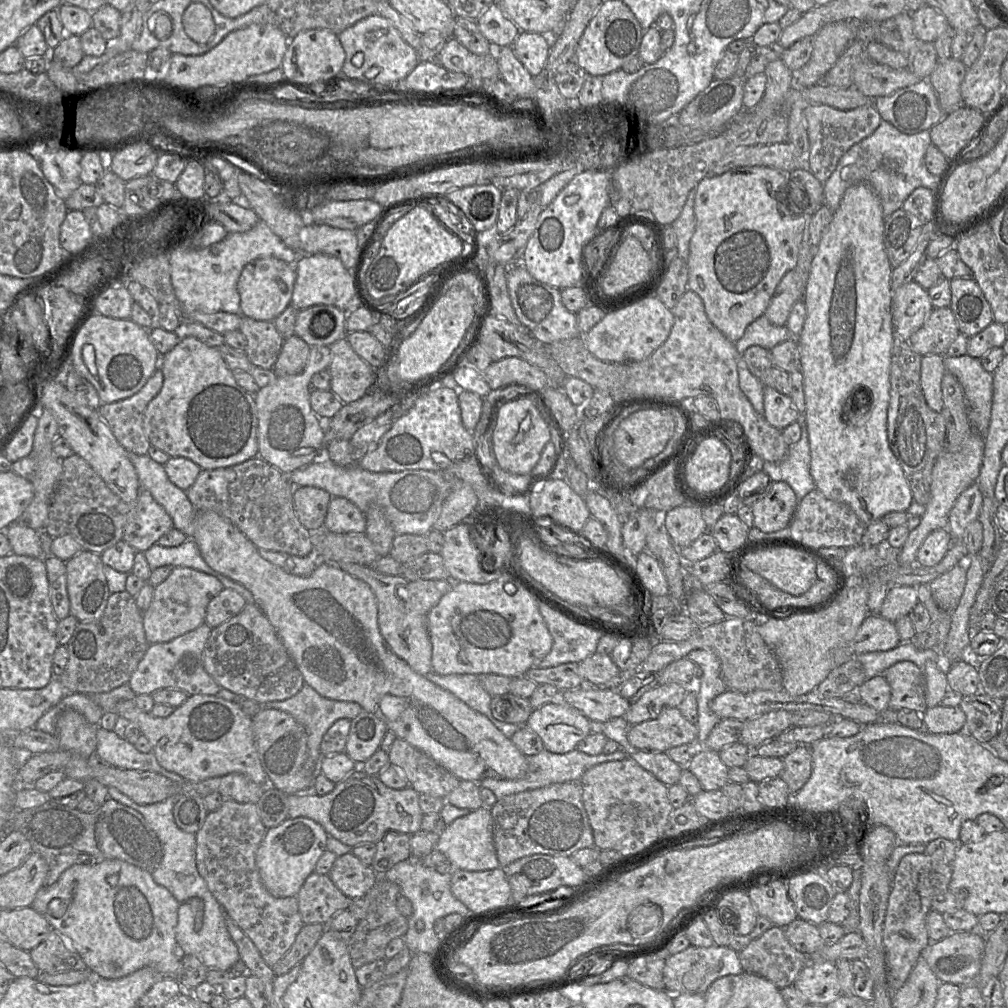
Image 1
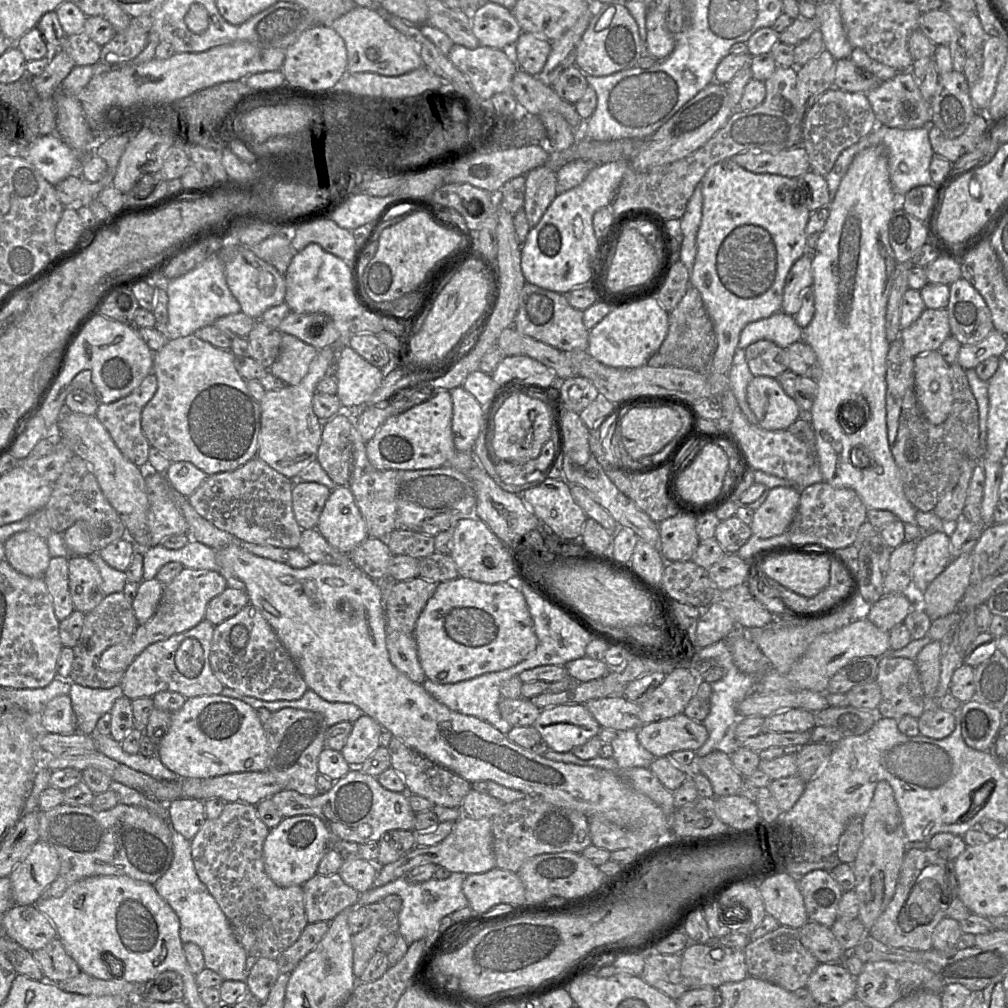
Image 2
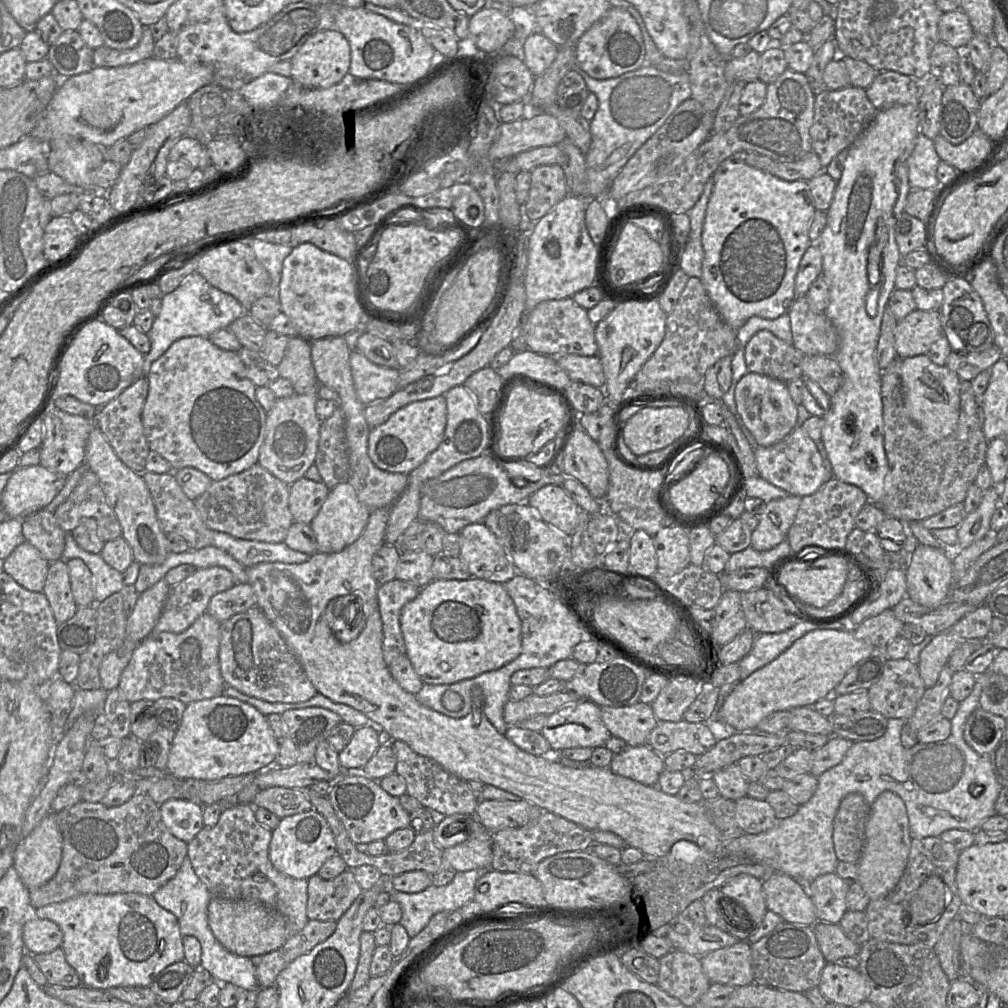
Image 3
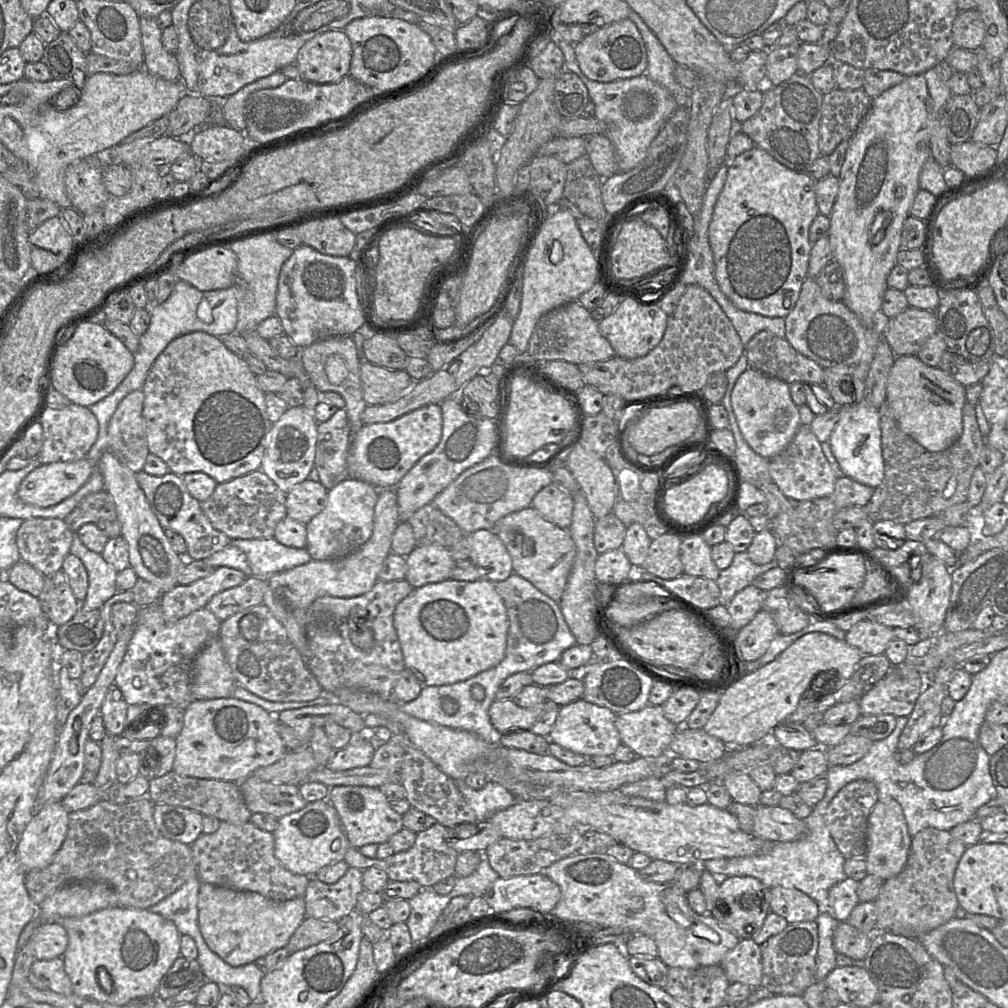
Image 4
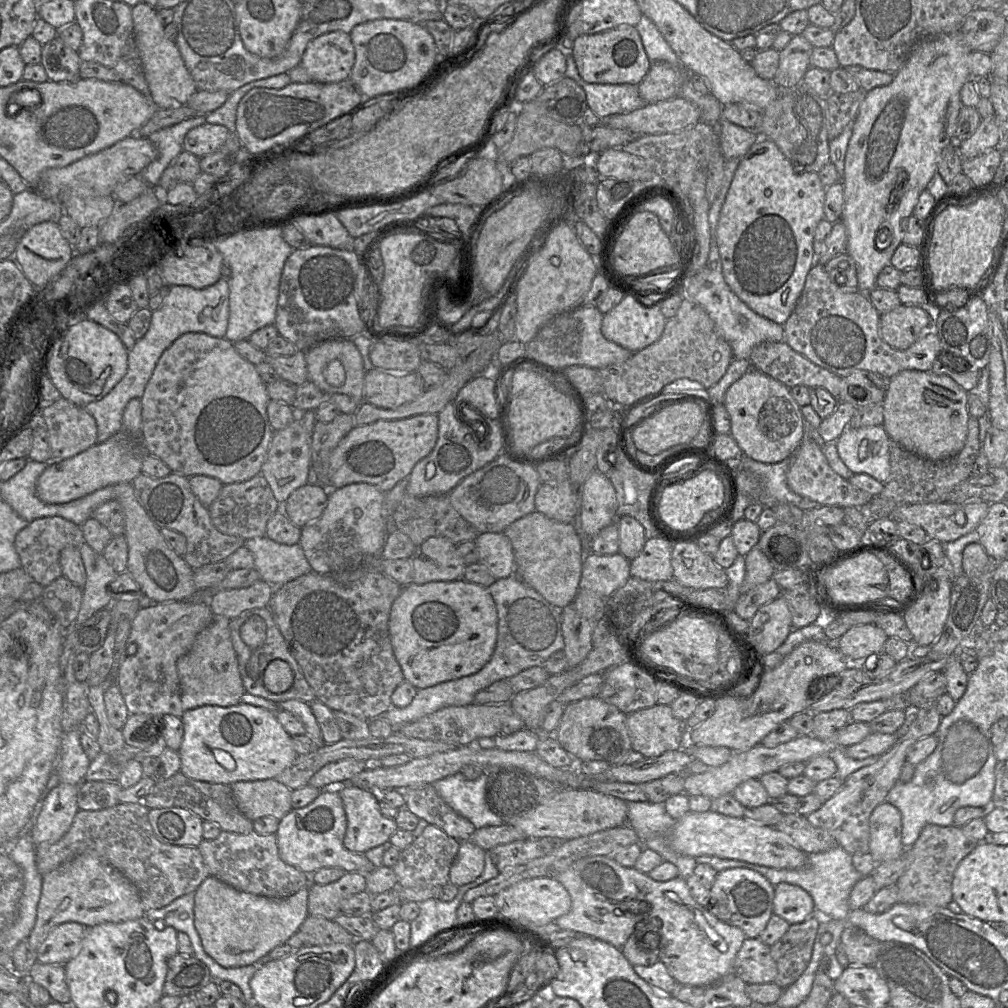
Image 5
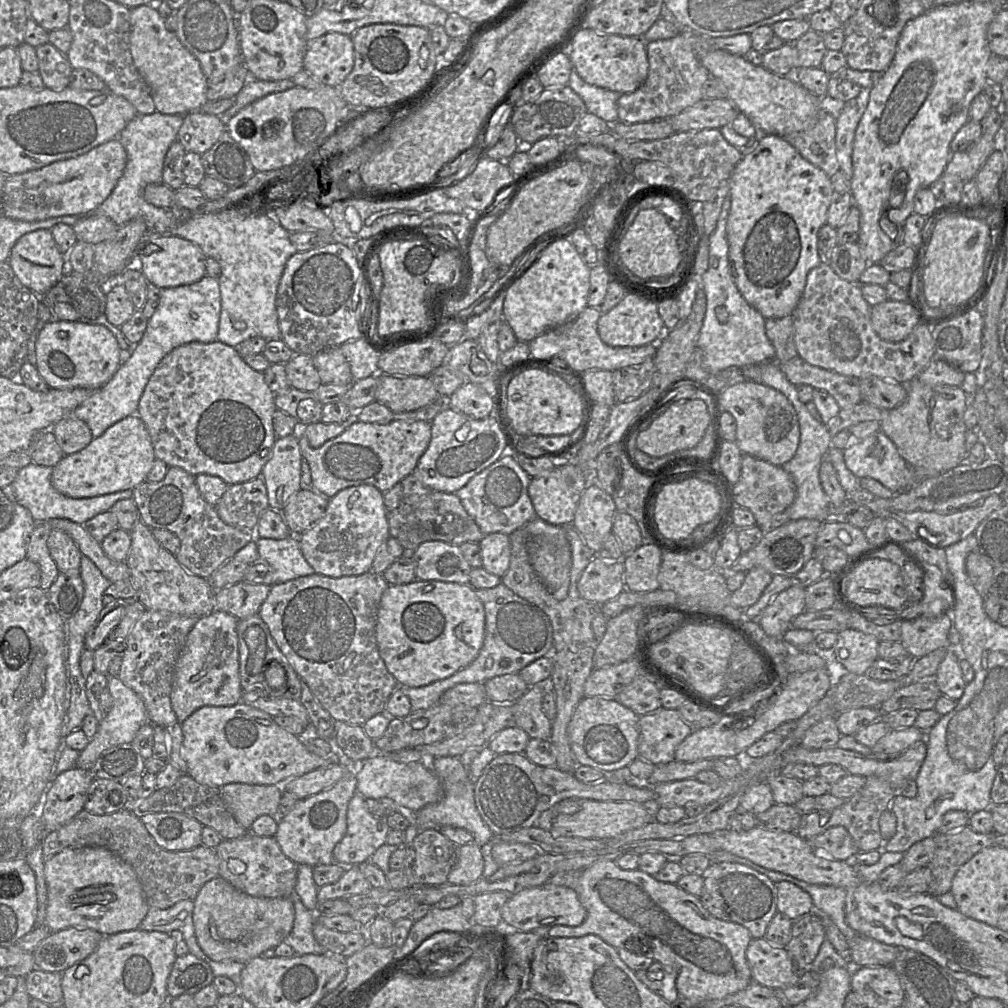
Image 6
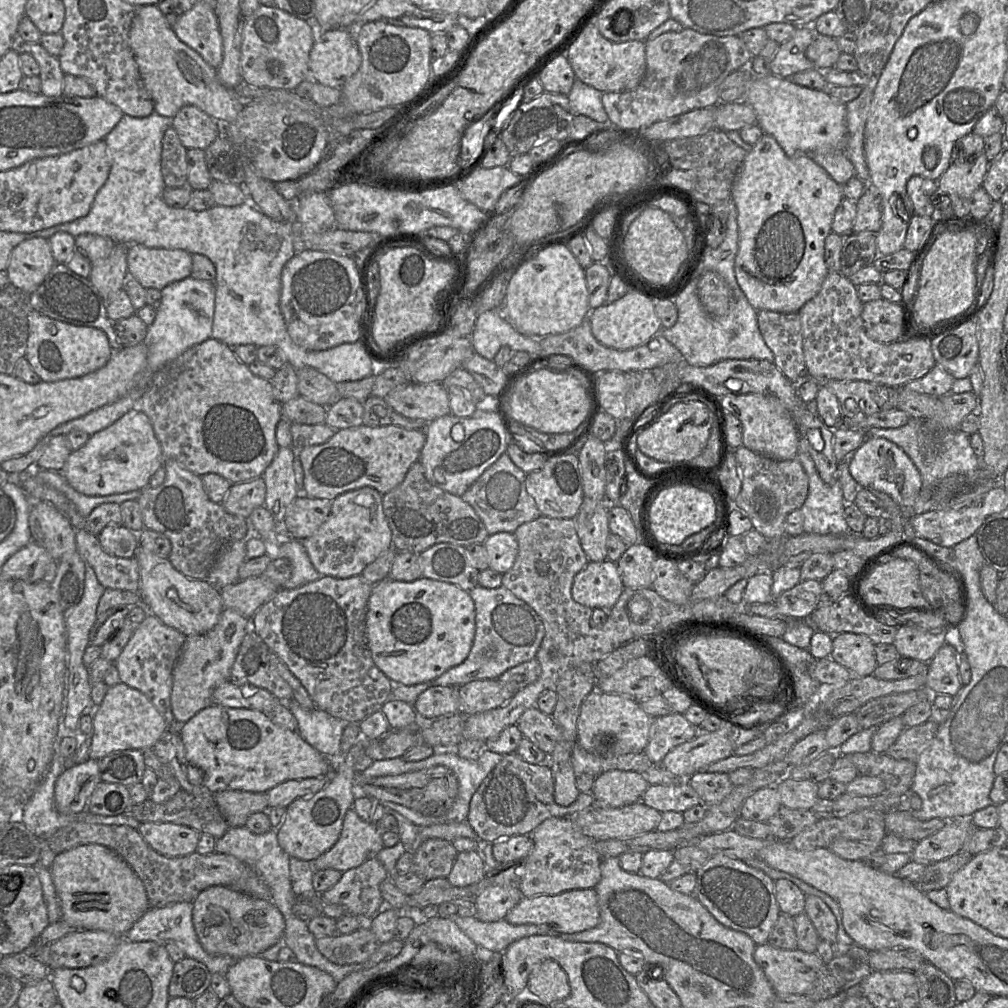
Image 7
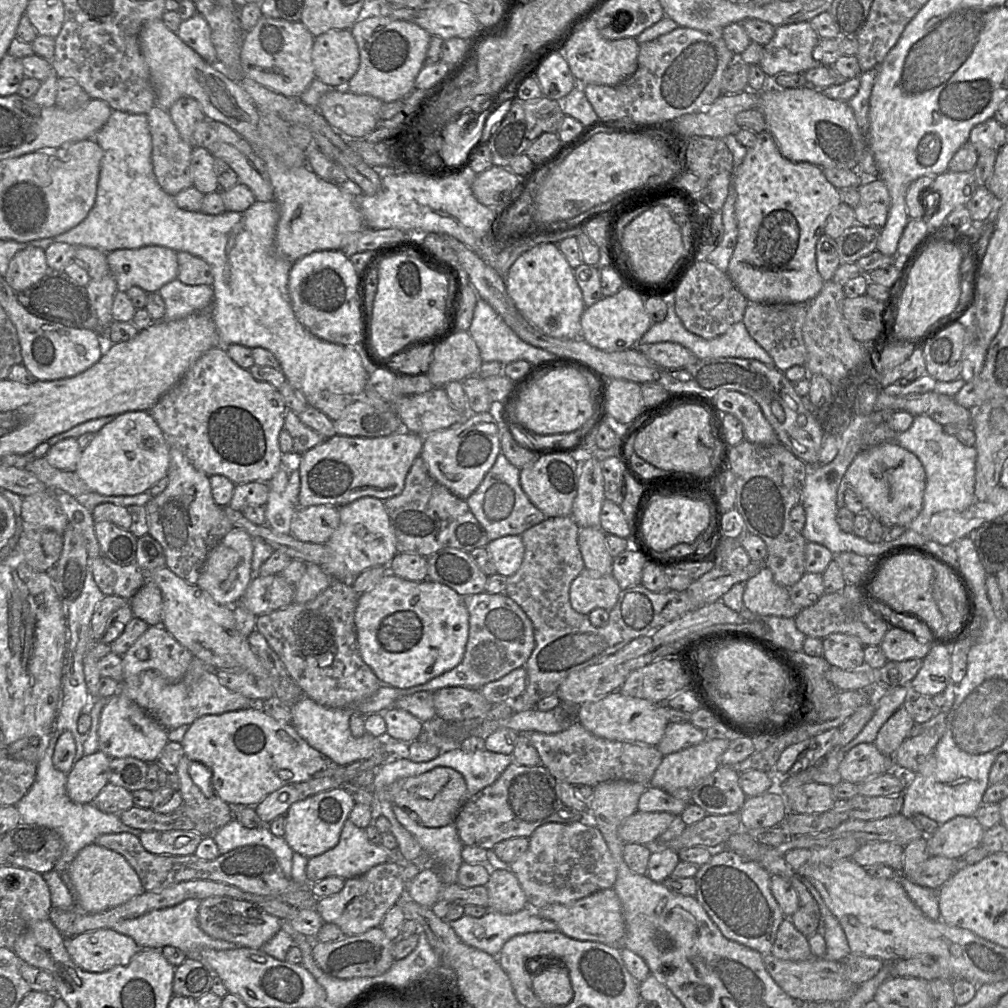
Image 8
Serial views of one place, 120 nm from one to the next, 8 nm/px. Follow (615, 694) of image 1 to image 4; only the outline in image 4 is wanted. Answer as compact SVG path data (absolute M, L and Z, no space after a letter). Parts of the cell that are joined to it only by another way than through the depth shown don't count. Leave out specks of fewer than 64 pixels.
M651 704L617 715L615 725L621 742L644 758L665 756L678 728L665 717L662 706Z

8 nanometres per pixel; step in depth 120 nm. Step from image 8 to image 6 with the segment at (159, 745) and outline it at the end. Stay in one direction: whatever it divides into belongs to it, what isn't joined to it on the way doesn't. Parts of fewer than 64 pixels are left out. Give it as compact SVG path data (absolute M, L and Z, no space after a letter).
M108 676L107 688L113 699L113 705L108 713L106 713L101 721L99 721L98 729L88 745L79 752L76 761L76 767L90 770L98 757L106 749L120 744L131 743L138 730L145 724L149 723L146 708L142 699L129 687L127 687L118 676Z

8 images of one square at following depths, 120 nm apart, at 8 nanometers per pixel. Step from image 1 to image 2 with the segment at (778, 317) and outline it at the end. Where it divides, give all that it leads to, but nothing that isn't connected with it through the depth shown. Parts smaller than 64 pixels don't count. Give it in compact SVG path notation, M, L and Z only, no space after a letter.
M806 251L789 271L783 292L782 311L796 315L801 308L803 291L813 285L811 252Z

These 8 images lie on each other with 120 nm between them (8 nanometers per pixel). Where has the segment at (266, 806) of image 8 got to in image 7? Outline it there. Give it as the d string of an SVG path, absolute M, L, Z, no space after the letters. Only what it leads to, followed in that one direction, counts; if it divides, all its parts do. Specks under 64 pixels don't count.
M327 777L289 780L270 789L267 793L268 807L288 807L298 798L308 798L322 790L328 783Z

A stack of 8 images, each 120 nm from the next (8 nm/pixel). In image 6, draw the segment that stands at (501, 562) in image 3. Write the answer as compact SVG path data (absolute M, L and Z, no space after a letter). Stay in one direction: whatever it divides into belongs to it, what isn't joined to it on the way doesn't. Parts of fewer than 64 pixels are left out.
M491 533L484 535L479 542L483 568L500 578L510 566L511 543L509 535Z

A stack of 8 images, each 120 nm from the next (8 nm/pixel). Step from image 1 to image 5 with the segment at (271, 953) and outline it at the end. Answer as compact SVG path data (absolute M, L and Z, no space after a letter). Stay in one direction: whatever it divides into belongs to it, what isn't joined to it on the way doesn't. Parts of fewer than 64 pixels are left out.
M253 830L249 834L221 831L216 839L203 839L197 848L210 876L240 891L268 898L287 898L303 887L310 889L315 884L312 875L286 864L280 858L275 834L260 835Z

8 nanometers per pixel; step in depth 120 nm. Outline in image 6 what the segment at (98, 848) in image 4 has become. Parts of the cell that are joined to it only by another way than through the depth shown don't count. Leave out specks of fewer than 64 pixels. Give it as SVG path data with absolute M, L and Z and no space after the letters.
M123 808L106 815L94 815L83 809L67 823L47 834L42 842L44 863L65 848L87 846L106 848L129 864L152 908L166 909L181 900L194 900L206 882L219 876L219 858L215 848L200 845L191 850L168 851L155 842L133 808Z

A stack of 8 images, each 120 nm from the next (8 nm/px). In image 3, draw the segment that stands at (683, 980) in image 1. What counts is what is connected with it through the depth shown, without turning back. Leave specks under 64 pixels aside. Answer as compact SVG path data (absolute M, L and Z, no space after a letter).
M747 941L712 951L700 961L711 983L742 987L754 982L751 945Z

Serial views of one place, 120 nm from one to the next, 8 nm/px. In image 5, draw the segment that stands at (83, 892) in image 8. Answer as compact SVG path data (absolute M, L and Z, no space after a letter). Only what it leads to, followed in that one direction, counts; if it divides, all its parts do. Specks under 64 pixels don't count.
M80 854L43 875L36 922L27 938L30 967L32 960L35 960L37 951L48 933L59 924L76 922L86 927L92 927L105 922L120 923L138 919L145 916L145 912L136 886L125 875L98 855Z

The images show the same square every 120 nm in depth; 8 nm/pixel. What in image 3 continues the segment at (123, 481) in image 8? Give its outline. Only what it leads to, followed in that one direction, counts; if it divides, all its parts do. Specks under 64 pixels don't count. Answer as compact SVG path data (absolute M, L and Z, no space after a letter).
M41 465L17 468L3 490L1 503L8 518L23 518L44 509L61 491L66 476Z

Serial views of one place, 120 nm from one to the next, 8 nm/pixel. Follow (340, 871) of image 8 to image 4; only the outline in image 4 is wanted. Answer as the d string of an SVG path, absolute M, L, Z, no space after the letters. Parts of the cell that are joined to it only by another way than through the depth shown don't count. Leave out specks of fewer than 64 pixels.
M334 786L328 801L335 808L350 846L359 849L368 844L382 844L402 830L402 815L395 812L380 788L368 786Z

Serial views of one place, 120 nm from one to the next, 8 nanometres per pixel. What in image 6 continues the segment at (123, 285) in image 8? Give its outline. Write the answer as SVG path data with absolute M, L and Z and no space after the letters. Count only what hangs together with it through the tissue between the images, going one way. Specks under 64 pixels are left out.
M149 234L140 242L132 256L132 266L139 269L148 283L161 289L190 285L206 275L206 256L192 242L174 235Z

